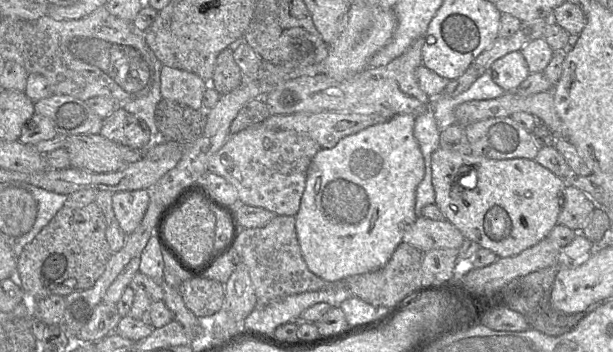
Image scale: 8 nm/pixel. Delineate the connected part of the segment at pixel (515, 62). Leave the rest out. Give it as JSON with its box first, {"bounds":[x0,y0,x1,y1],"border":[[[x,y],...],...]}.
{"bounds":[485,51,530,92],"border":[[[513,51],[493,62],[485,71],[505,92],[516,90],[530,74],[520,51]]]}

